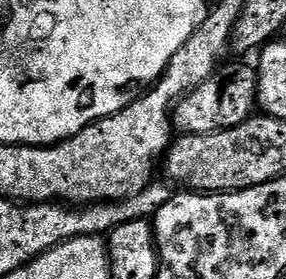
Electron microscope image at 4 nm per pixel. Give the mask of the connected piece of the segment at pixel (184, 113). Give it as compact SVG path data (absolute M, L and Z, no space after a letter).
M250 63L221 65L214 75L184 96L171 111L173 129L181 135L212 134L232 129L251 118L257 107L257 69Z

